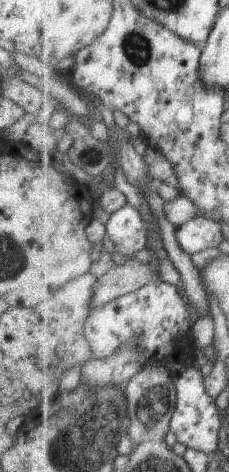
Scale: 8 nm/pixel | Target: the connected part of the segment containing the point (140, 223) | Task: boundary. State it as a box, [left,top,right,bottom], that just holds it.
[106,204,149,259]

